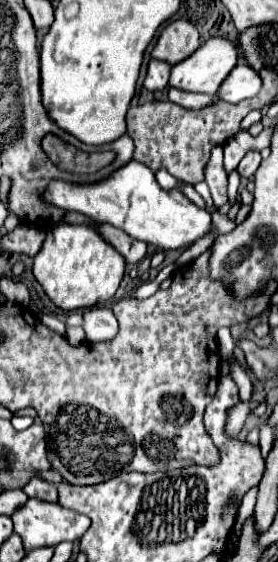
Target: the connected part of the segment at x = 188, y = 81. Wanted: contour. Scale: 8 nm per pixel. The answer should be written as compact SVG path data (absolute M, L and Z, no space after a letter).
M212 36L186 60L172 66L170 86L186 90L186 92L202 92L202 94L214 96L218 92L220 84L224 82L224 78L230 74L230 70L238 64L238 58L240 58L240 50L234 40L228 40L224 36Z

